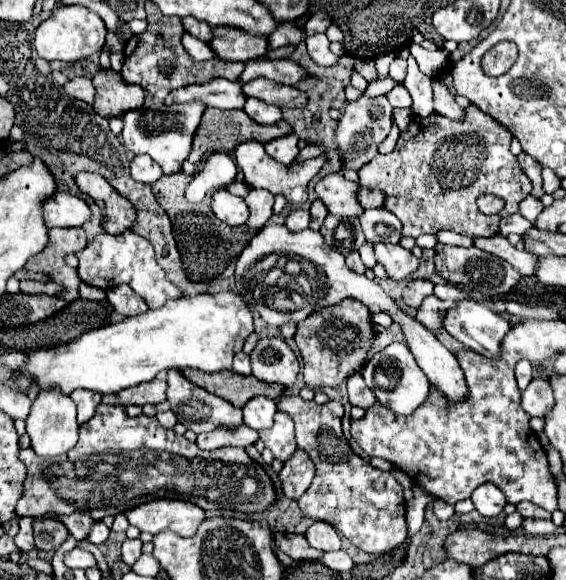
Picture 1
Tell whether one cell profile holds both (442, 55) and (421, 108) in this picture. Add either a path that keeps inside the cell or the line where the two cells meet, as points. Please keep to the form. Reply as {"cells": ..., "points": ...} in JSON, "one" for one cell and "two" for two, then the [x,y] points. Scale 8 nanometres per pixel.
{"cells":"two","points":[[411,55],[416,59],[416,62],[418,62],[419,69],[426,76],[428,76],[428,78],[432,79]]}

